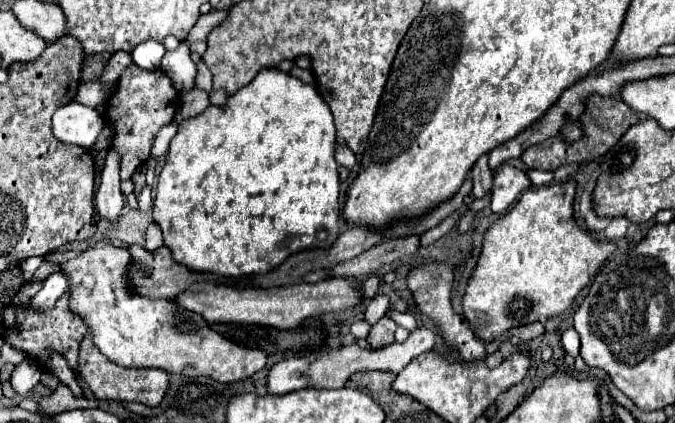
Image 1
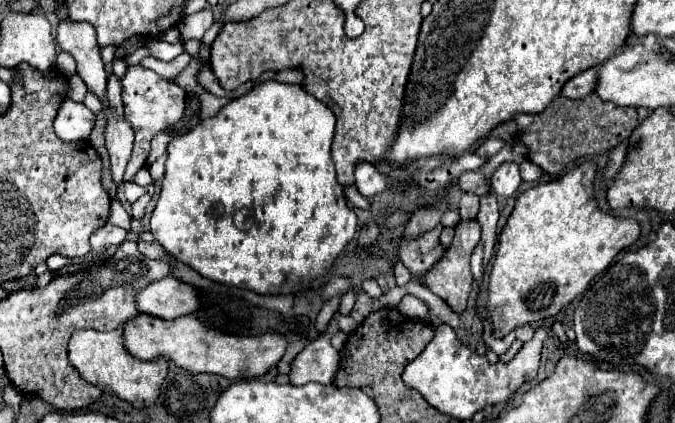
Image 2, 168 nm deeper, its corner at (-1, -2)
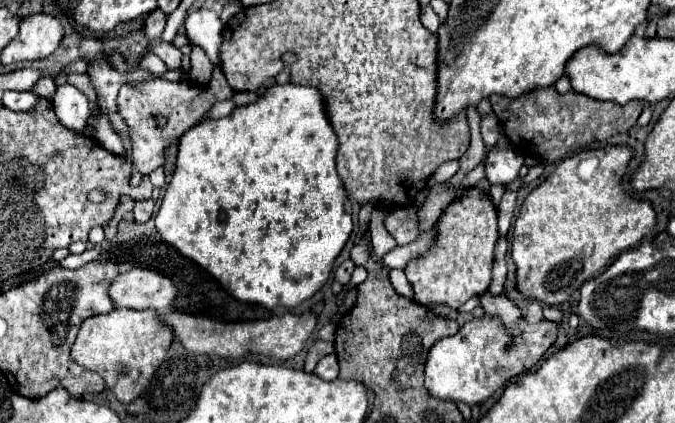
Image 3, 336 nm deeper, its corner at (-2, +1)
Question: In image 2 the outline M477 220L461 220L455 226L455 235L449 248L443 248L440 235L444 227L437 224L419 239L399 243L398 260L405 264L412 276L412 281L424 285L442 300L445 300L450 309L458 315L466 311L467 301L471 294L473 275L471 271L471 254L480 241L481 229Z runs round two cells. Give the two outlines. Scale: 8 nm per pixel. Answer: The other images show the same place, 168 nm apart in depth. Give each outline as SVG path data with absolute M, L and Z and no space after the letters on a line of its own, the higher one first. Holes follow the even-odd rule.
M461 220L455 226L455 235L452 239L452 244L449 248L445 248L444 255L439 262L434 265L434 268L428 272L427 276L423 278L423 285L430 289L433 294L436 294L442 300L445 300L450 309L457 312L458 315L466 311L467 301L471 294L473 275L471 271L471 254L474 247L480 241L481 229L480 223L477 220Z
M439 223L433 230L419 236L419 239L399 243L398 260L405 264L412 281L423 285L423 278L444 255L445 248L440 242L443 229Z

